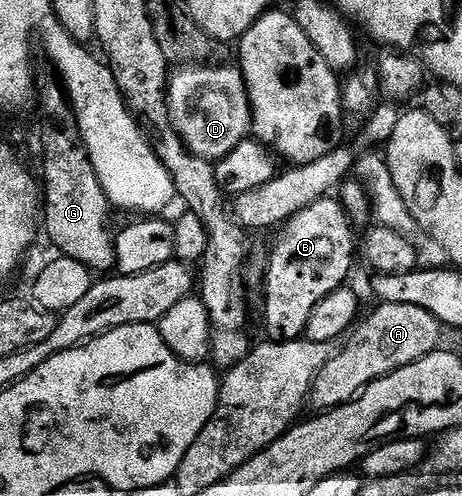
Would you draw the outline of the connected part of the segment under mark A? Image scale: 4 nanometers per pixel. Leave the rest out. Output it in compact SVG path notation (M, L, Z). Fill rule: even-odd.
M379 302L376 307L378 308L374 313L366 321L364 319L345 340L346 348L343 351L335 350L318 375L308 400L309 406L315 407L315 412L321 413L330 411L333 407L343 407L344 404L358 398L371 383L392 374L393 371L404 369L404 365L420 361L420 357L443 346L443 323L428 309L422 309L417 305L383 302Z

